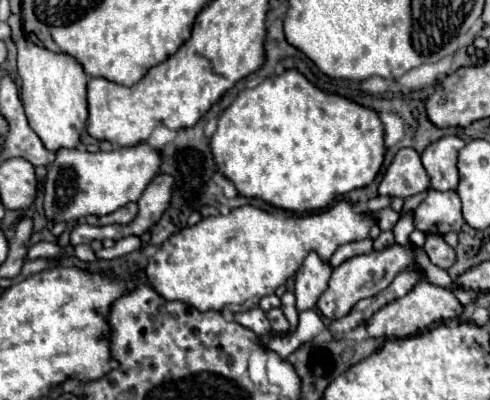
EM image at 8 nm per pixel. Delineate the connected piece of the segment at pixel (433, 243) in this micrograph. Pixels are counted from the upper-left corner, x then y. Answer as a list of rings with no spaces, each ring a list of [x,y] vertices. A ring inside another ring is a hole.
[[[426,234],[424,250],[426,250],[428,258],[432,260],[432,264],[436,264],[444,270],[448,270],[456,260],[456,252],[444,242],[442,236],[436,236],[436,234]]]

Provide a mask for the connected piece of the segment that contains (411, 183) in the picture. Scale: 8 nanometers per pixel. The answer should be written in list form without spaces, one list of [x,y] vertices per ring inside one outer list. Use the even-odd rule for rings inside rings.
[[[400,148],[382,176],[378,194],[408,198],[424,190],[428,190],[428,174],[424,172],[420,154],[414,148]]]

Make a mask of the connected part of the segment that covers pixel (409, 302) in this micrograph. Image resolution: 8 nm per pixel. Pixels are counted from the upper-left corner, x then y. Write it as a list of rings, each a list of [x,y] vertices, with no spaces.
[[[420,282],[404,298],[398,298],[386,304],[384,308],[380,308],[378,312],[374,312],[372,318],[366,322],[366,328],[368,328],[368,334],[374,338],[382,338],[382,336],[384,338],[406,338],[424,328],[430,328],[436,322],[460,318],[462,312],[464,312],[464,306],[458,302],[458,298],[450,290],[430,284],[430,282]]]

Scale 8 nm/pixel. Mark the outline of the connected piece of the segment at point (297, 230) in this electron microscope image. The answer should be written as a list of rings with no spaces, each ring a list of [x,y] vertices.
[[[340,200],[332,208],[324,212],[314,214],[294,214],[294,216],[282,216],[282,214],[270,214],[266,210],[260,210],[256,206],[242,206],[232,210],[228,216],[210,216],[200,220],[196,226],[184,228],[178,234],[170,236],[154,256],[148,258],[146,274],[154,290],[164,296],[166,300],[182,300],[200,312],[206,310],[230,310],[230,312],[246,312],[262,300],[262,296],[270,296],[276,292],[278,286],[286,284],[290,276],[294,276],[306,258],[310,250],[318,252],[318,256],[328,262],[332,252],[336,252],[338,246],[364,240],[368,238],[370,228],[376,224],[376,220],[368,212],[356,212],[354,204],[348,200]]]

